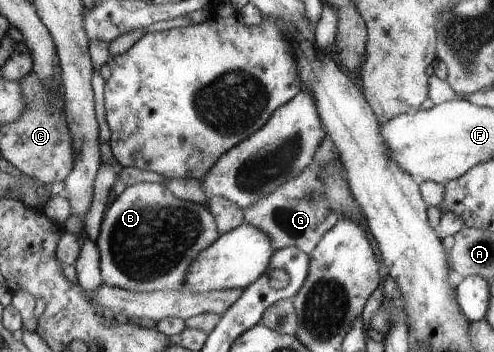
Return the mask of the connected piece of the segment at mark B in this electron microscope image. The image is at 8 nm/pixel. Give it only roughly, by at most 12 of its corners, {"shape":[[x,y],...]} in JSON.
{"shape":[[162,183],[106,208],[102,280],[180,289],[219,238],[211,209]]}

